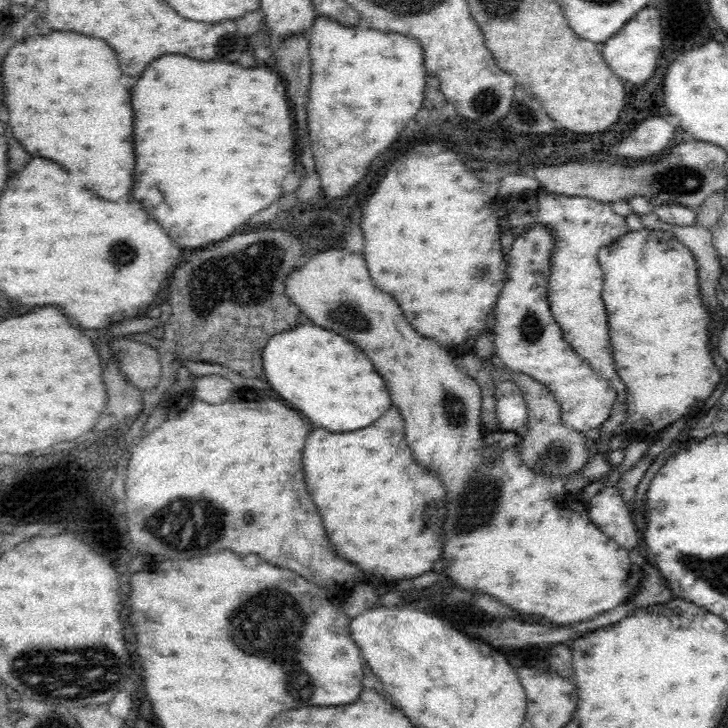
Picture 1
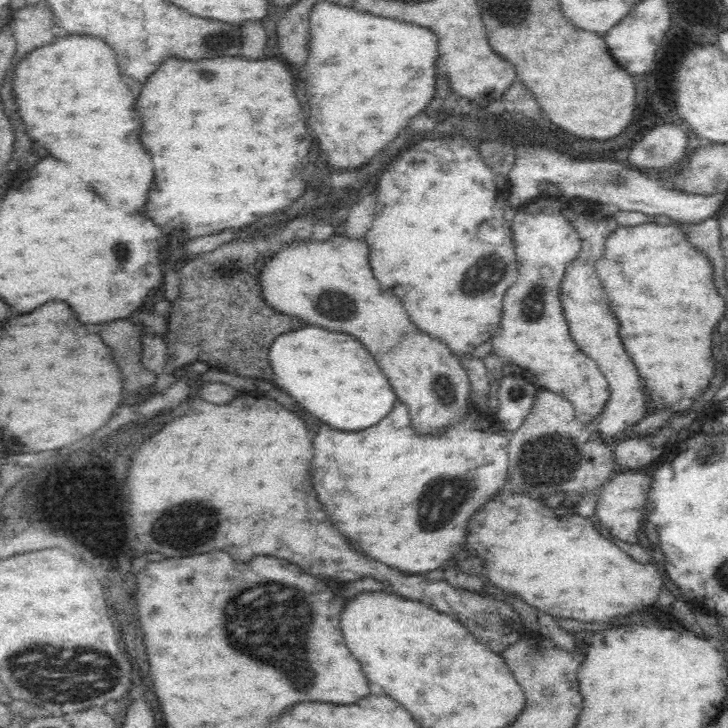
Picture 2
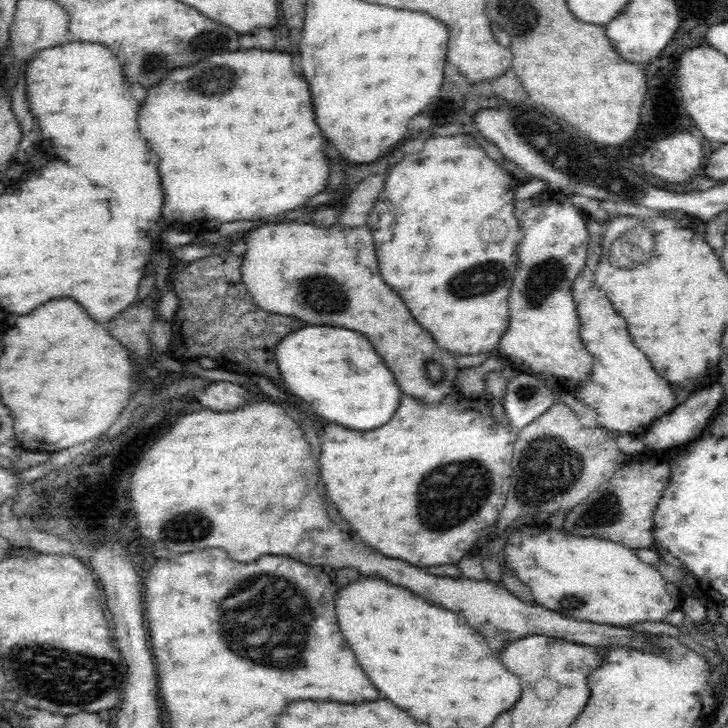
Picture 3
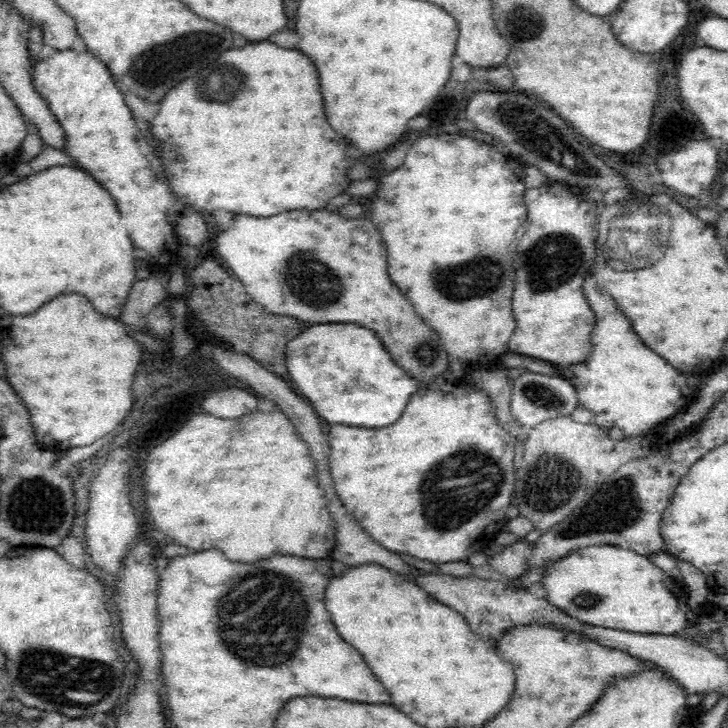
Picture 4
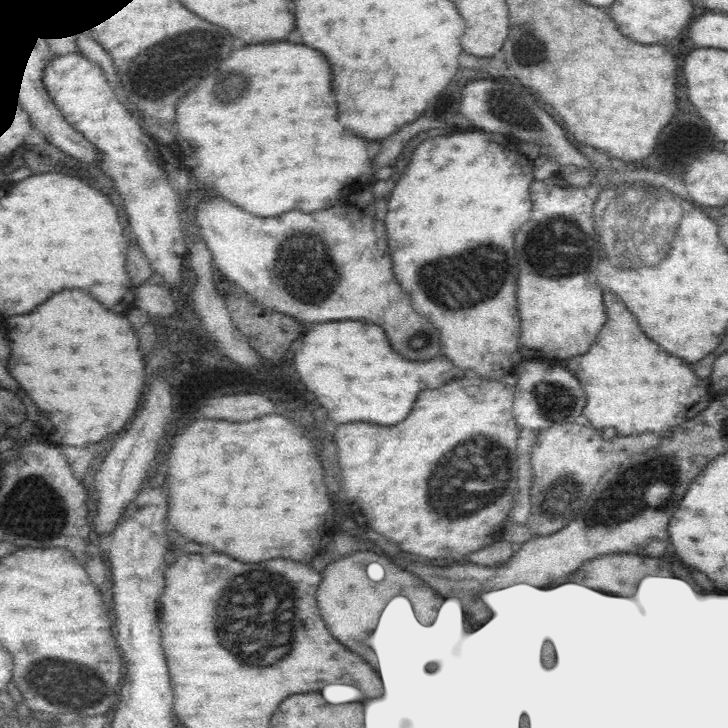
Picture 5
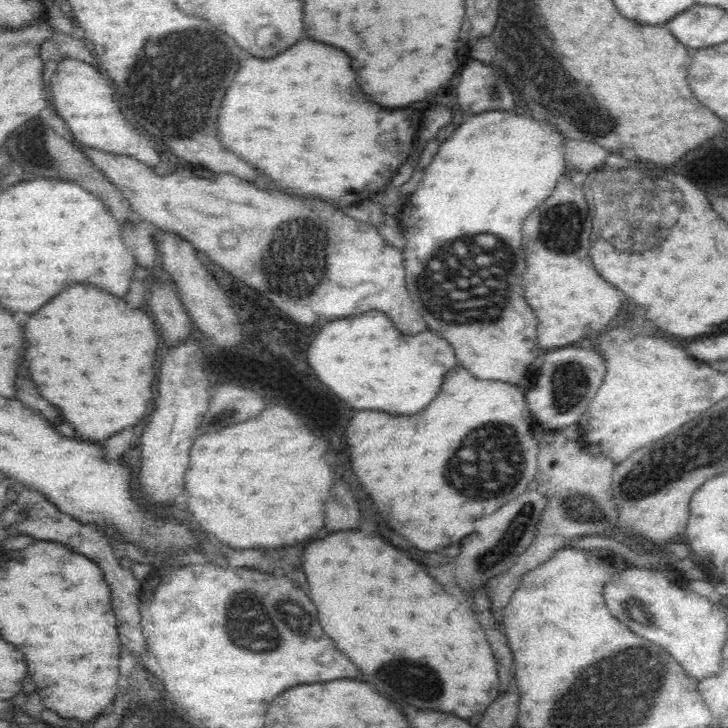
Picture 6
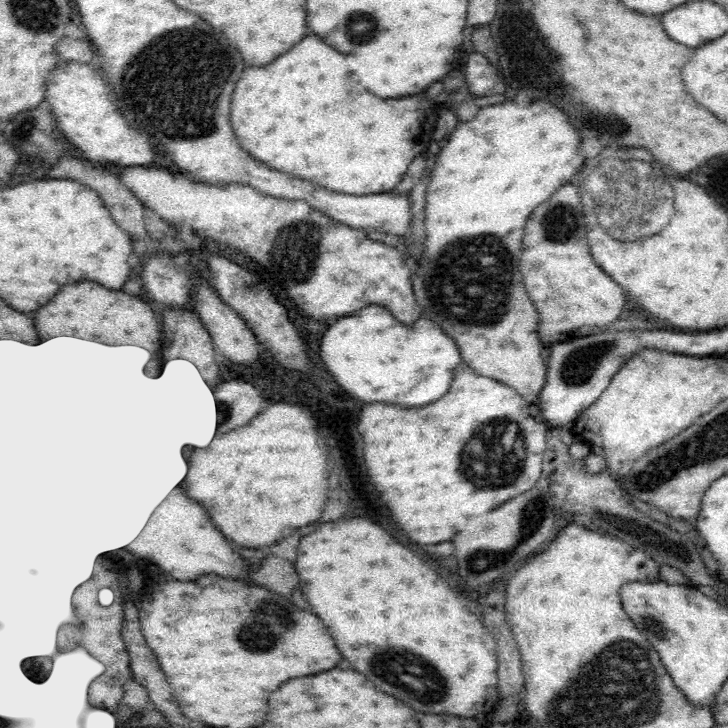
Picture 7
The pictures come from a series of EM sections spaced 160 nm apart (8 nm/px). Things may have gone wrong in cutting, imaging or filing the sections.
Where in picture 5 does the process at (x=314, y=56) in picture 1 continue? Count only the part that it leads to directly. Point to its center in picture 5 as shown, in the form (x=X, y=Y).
(x=393, y=46)

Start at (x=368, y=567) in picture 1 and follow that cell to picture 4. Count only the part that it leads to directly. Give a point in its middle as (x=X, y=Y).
(x=418, y=487)

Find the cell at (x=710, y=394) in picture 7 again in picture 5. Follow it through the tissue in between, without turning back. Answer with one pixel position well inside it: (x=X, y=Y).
(x=631, y=385)

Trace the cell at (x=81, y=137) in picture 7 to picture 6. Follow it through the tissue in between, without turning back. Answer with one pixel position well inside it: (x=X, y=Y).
(x=81, y=94)

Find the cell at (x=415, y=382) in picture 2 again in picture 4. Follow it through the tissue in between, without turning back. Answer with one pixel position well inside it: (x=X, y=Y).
(x=306, y=261)

